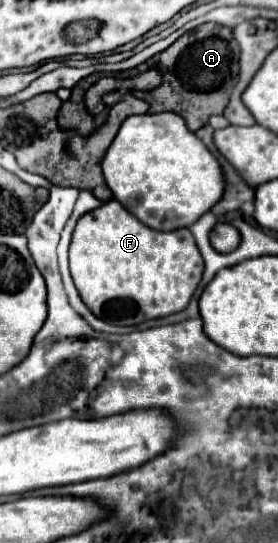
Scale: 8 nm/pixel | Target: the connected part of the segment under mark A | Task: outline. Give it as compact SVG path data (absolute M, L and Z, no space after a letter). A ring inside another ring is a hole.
M204 23L192 33L182 35L166 51L156 55L156 67L162 73L162 83L152 91L144 91L144 99L150 105L148 113L172 111L186 121L190 131L204 127L208 117L222 115L228 103L228 95L238 79L238 55L240 47L230 27Z

